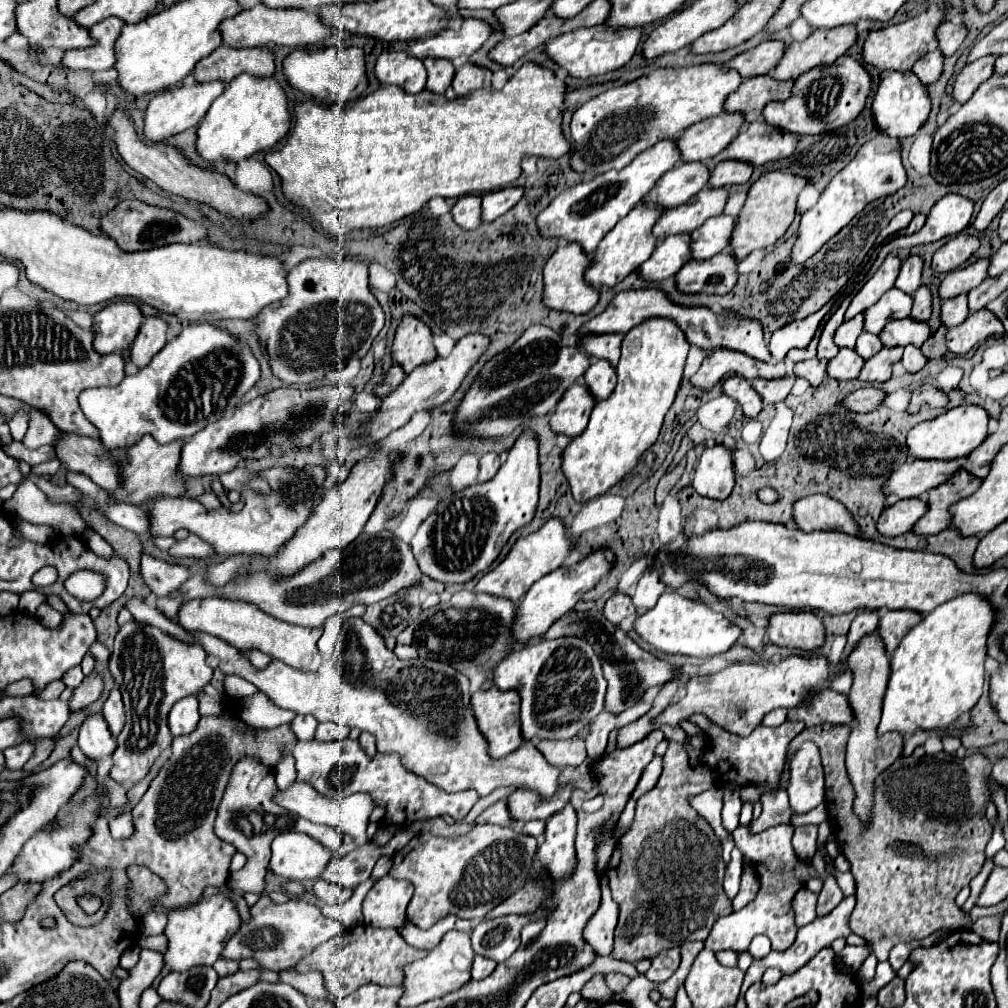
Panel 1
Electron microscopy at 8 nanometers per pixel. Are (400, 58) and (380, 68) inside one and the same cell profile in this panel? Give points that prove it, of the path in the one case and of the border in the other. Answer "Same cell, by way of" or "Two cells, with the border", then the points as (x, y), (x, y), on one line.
Same cell, by way of (390, 67)

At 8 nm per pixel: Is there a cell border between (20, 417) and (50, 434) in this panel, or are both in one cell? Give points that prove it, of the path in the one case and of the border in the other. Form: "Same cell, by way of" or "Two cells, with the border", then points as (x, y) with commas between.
Two cells, with the border (22, 442), (22, 440), (25, 438), (25, 435), (27, 434), (27, 431), (29, 430), (31, 411)

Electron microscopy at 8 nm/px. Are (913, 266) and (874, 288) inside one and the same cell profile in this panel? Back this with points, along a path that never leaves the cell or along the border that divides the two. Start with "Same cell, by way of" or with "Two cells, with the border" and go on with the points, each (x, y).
Two cells, with the border (895, 286), (895, 281), (897, 280), (897, 277), (900, 273), (902, 260)

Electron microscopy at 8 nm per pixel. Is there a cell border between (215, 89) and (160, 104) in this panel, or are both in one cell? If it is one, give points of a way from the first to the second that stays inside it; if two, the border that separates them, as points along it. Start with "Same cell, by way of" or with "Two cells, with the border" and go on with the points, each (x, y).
Same cell, by way of (170, 113)

